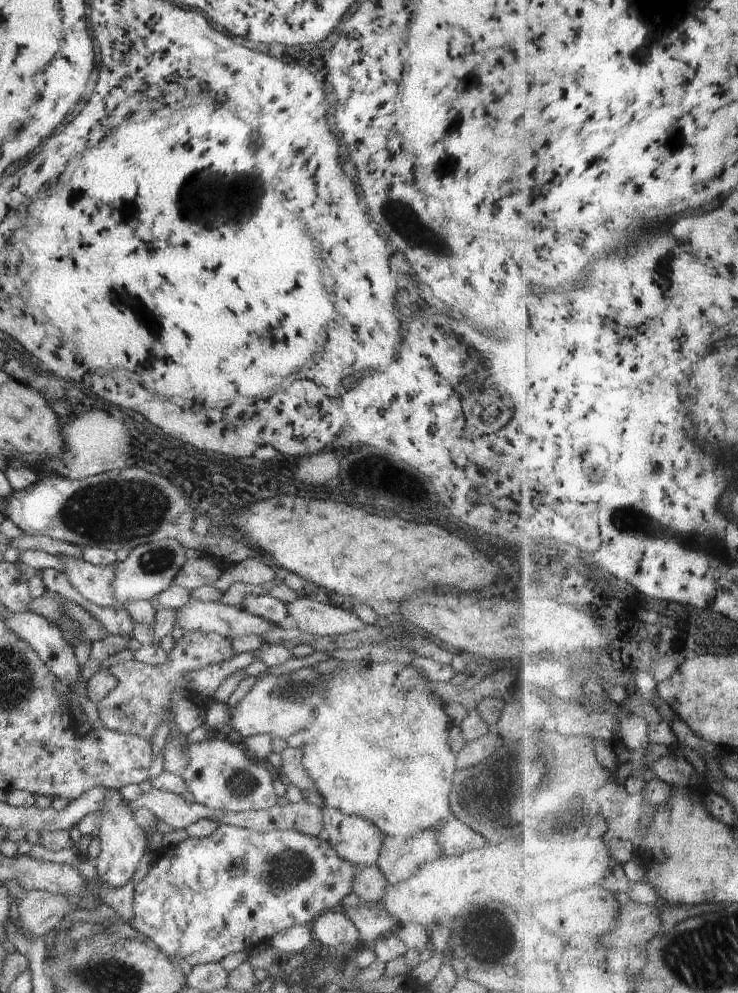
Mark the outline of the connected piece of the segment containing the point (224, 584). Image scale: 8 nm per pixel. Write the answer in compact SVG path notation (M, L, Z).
M249 558L230 566L228 570L222 572L212 586L224 593L237 581L252 586L260 586L273 580L275 580L275 572L272 568L261 561L258 562L258 560Z

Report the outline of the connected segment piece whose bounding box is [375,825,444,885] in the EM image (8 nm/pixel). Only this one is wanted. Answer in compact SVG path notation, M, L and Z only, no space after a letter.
M437 825L436 827L430 828L429 830L423 831L414 837L384 837L382 842L382 849L380 850L377 862L375 866L382 872L384 879L388 884L394 885L400 883L402 880L408 879L421 865L425 863L430 863L431 861L435 861L439 857L444 856L440 846L437 842L437 837L435 832L437 828L441 825Z

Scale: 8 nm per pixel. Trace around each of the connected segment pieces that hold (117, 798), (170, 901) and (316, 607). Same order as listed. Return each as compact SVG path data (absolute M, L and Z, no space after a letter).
M110 789L106 794L105 802L100 812L104 813L99 826L101 840L100 856L93 861L100 880L113 888L121 888L133 880L133 876L139 867L139 862L147 848L149 835L145 834L134 823L132 809L125 806L126 800L119 794L119 790Z
M220 823L216 831L208 837L202 839L189 837L178 845L160 848L155 851L152 868L150 868L148 875L135 886L133 893L133 912L135 916L129 924L149 939L147 941L148 944L154 946L165 956L171 957L176 954L178 958L182 958L185 963L188 963L188 966L219 963L230 954L243 951L250 952L262 945L268 945L276 934L285 932L294 926L311 925L319 915L332 910L332 908L336 908L338 904L343 902L346 896L352 893L352 886L354 886L355 874L357 872L358 867L350 865L347 861L339 858L332 851L332 848L327 844L327 840L323 836L310 837L309 835L290 830L256 833L251 829Z
M298 598L296 602L284 604L296 628L316 637L344 635L362 631L366 627L364 622L349 611L317 602L314 598Z

